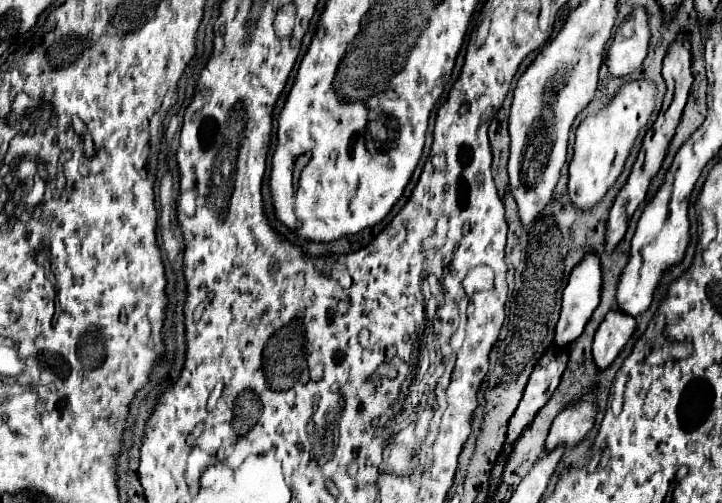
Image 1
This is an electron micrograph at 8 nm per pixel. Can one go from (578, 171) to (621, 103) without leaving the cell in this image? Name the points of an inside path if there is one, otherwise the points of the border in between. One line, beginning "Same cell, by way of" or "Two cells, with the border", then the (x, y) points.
Same cell, by way of (599, 139)

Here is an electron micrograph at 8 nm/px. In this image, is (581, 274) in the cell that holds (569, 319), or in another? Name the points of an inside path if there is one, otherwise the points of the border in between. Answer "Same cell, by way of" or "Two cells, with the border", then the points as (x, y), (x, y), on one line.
Same cell, by way of (576, 314)

